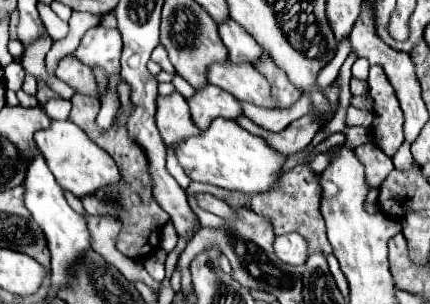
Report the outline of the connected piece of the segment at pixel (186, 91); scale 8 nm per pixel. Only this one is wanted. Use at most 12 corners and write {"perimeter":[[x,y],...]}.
{"perimeter":[[176,75],[174,83],[176,91],[184,99],[196,93],[194,87],[190,87],[186,81]]}

